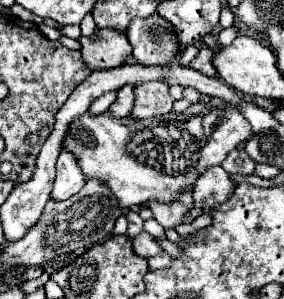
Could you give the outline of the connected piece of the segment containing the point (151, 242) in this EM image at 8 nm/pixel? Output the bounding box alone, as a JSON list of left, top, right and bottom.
[132,232,164,258]

